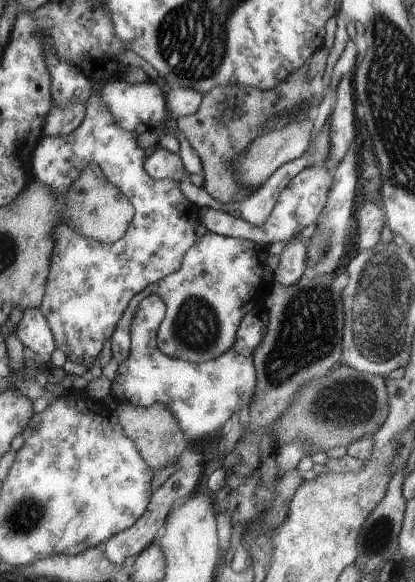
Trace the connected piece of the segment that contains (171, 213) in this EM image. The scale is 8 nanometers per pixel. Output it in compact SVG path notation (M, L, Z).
M90 81L90 83L92 83L92 97L84 104L88 107L88 110L85 111L85 122L70 135L44 137L38 143L37 149L34 149L33 157L30 159L32 179L44 183L48 189L54 189L54 193L58 195L68 193L70 185L80 177L80 173L86 169L88 163L96 163L104 171L109 181L133 203L133 208L136 210L133 222L124 237L112 244L82 237L66 221L58 223L54 231L56 239L54 239L54 253L50 259L45 300L42 301L39 309L48 319L49 330L53 331L57 349L64 351L68 360L82 363L87 367L92 367L96 359L99 359L98 355L104 347L104 341L110 339L110 335L114 333L114 327L119 324L118 319L123 317L124 309L129 308L133 298L144 289L149 288L151 284L181 269L182 257L185 257L185 254L196 244L194 227L200 223L196 205L184 197L178 181L156 180L146 173L146 153L138 145L137 136L118 127L110 111L104 107L106 103L102 101L100 91L106 85L106 81L104 83Z

